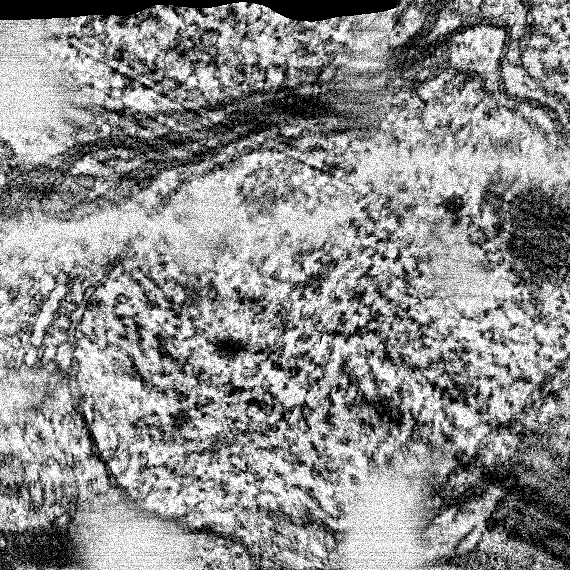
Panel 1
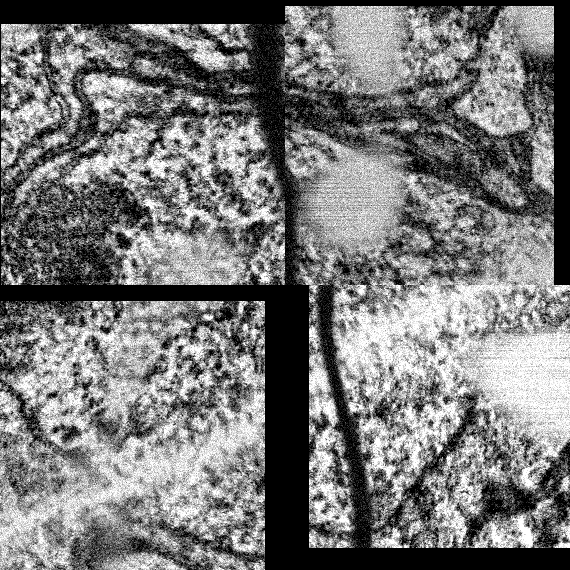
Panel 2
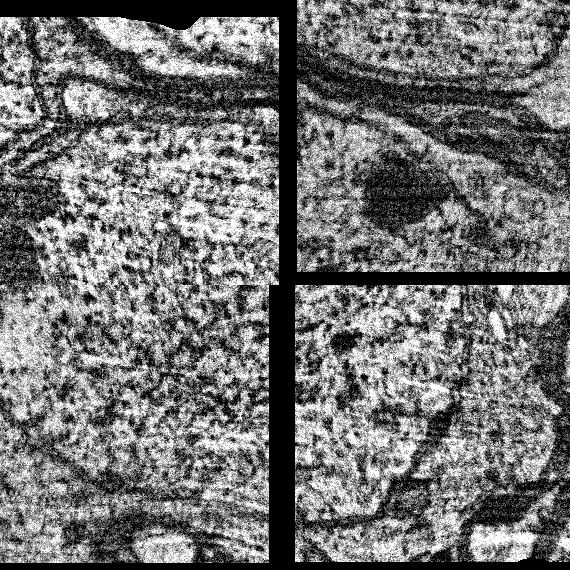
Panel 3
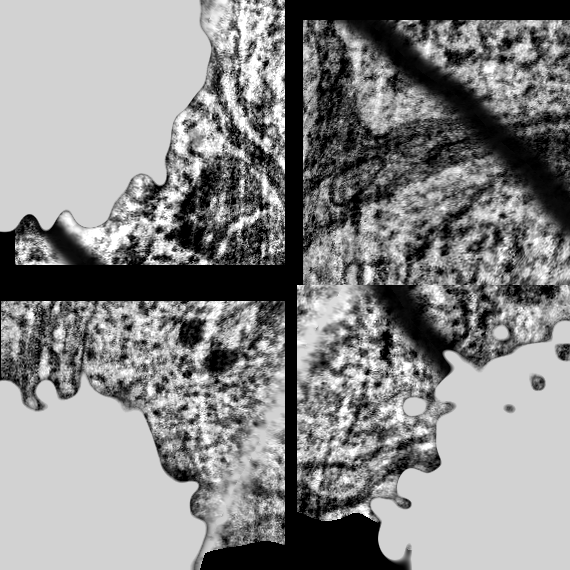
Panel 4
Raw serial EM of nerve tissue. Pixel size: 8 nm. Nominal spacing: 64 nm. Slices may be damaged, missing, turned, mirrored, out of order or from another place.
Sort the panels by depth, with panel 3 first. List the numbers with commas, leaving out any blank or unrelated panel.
3, 2, 1, 4

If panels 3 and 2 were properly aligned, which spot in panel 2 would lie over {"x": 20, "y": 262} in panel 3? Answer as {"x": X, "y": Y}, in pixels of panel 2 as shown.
{"x": 87, "y": 273}

